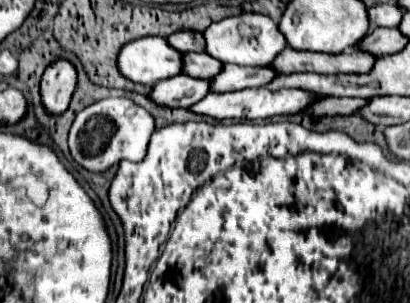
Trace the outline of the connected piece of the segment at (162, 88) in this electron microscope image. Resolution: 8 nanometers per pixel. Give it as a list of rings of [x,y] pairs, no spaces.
[[[178,74],[174,78],[154,84],[152,100],[170,108],[190,108],[210,92],[210,80],[190,78],[188,74]]]

